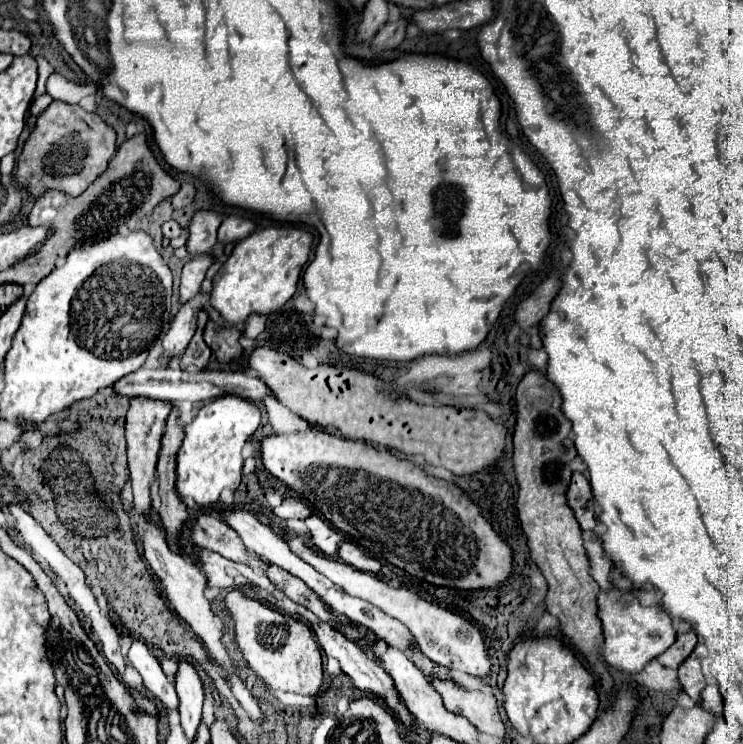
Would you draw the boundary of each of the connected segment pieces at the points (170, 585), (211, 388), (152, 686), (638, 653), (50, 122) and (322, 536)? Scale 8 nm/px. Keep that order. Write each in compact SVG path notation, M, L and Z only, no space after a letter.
M138 518L138 530L140 530L140 536L142 536L142 546L144 546L144 558L148 560L150 568L154 570L154 574L160 578L162 582L162 588L166 592L166 598L168 602L172 604L172 608L176 610L176 614L186 620L186 624L192 628L192 632L202 640L204 648L208 650L210 658L228 674L228 682L230 682L230 690L234 694L234 698L240 702L240 706L246 710L246 714L250 716L250 720L254 722L262 722L264 716L262 716L262 710L254 698L254 694L248 690L246 682L238 676L232 660L230 660L230 654L228 650L224 648L222 644L222 620L216 618L214 610L212 610L212 604L210 600L206 600L204 596L204 590L206 590L206 576L204 572L188 558L180 556L180 554L174 554L170 548L168 548L168 542L166 538L160 534L160 530L156 528L156 524L150 524L146 522L144 518Z
M170 366L170 368L140 368L124 378L120 378L118 382L114 382L114 394L116 396L154 396L158 400L168 398L170 402L182 402L182 400L190 400L190 402L208 402L208 400L216 400L218 396L226 396L226 394L234 394L240 398L250 400L252 404L262 404L266 398L272 396L272 392L266 388L266 384L262 384L260 376L252 374L252 372L210 372L210 370L202 370L196 374L190 372L182 372L178 366Z
M142 640L132 642L132 646L128 650L128 660L140 672L144 686L152 692L152 696L156 696L166 708L178 706L174 682L168 680L168 676L160 668L158 658L148 650L148 646Z
M612 588L610 592L600 592L598 616L604 628L602 656L612 668L622 670L626 674L638 674L652 658L668 650L676 640L670 616L662 612L660 606L644 606L632 590Z
M54 100L36 118L34 130L28 136L28 140L24 142L24 148L16 162L14 182L16 182L18 190L28 192L34 200L38 200L38 196L44 196L46 192L50 192L50 188L58 188L60 192L66 192L68 196L80 196L98 176L102 176L102 172L106 172L108 162L114 156L114 152L116 152L116 132L112 126L108 126L100 116L84 112L80 106L72 106L72 104Z
M312 514L306 518L306 526L308 526L308 532L310 532L310 540L312 544L324 552L326 556L334 556L336 550L338 550L338 542L342 538L340 532L336 532L328 522L324 522L320 516Z

